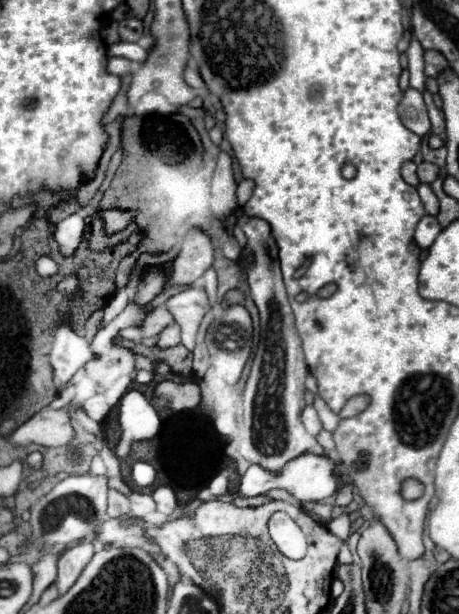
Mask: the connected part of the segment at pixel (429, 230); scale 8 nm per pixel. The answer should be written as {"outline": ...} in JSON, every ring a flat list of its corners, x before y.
{"outline":[[424,214,424,216,420,218,420,222,418,222,418,226,416,226,414,240,416,240,416,244,418,244,420,248,430,248,432,242,436,240,436,236,440,234,440,230,442,230,440,222,438,222,434,216]]}

